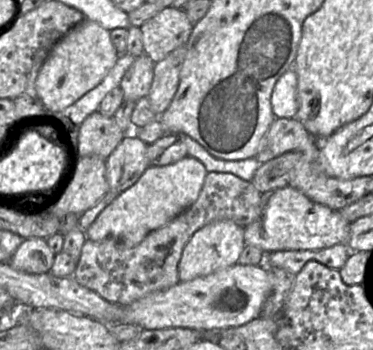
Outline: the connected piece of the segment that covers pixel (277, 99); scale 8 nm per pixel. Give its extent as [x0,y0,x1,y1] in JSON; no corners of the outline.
[271,68,298,118]

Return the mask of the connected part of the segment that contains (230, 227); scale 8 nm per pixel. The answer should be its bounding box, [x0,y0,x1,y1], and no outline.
[178,220,244,281]

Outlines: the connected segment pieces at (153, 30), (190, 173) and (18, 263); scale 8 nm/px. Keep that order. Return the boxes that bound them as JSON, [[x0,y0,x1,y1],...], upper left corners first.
[[141,6,194,63],[85,155,208,247],[10,238,55,274]]

